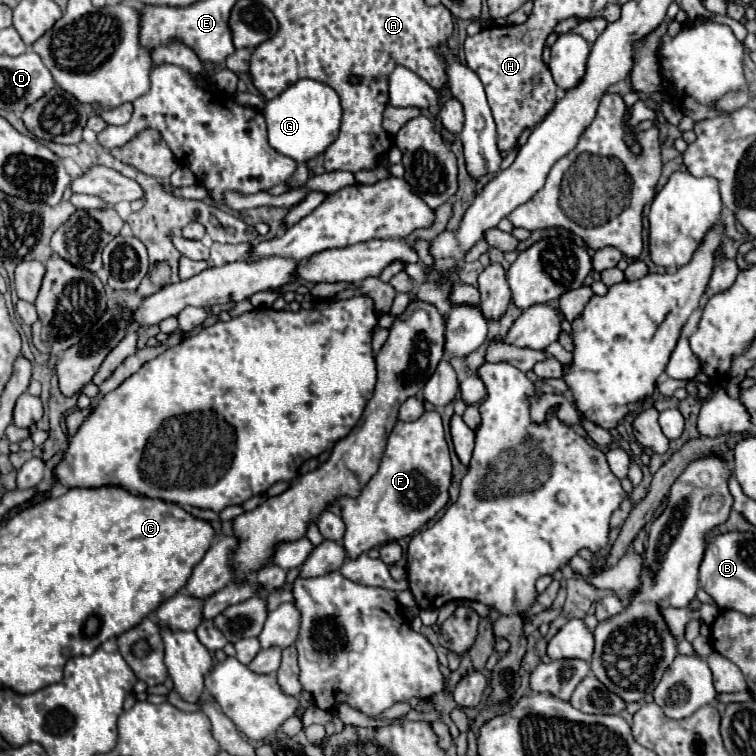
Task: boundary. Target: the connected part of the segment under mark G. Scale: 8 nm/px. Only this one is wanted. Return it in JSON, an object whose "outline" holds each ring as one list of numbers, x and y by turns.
{"outline":[[298,80,280,96,270,100,262,114,268,124,270,146,296,162,308,162,314,156,322,154,336,140,342,108,338,94,330,86,316,80]]}

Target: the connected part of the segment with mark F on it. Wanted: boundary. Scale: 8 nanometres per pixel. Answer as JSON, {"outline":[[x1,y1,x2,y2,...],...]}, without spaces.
{"outline":[[436,410,424,412,414,422,398,420,392,434,388,436,388,444,386,444,378,472,370,478,370,482,364,486,364,490,360,492,358,498,340,498,342,520,346,524,346,534,342,540,346,556,354,560,374,546,384,546,388,542,396,542,396,540,420,530,426,522,430,522,446,506,451,478,452,460,448,442,444,436,444,424,442,424,440,412,436,412]]}

